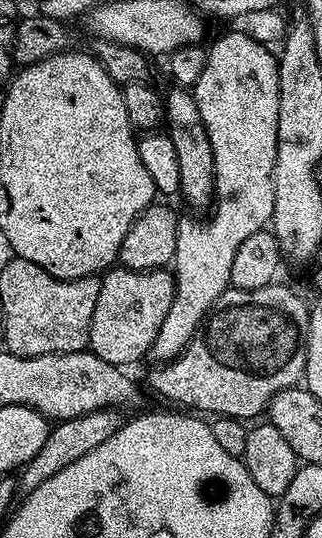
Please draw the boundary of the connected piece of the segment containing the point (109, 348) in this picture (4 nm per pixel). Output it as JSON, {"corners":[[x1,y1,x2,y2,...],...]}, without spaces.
{"corners":[[111,267,101,274,100,277,100,296,96,298,96,311,92,311,92,327,90,328,89,352,95,353,104,363,112,363,119,367,130,367,133,361,138,361,141,357,145,358,152,347,152,339,156,339,160,326,164,323,164,318,168,316,168,307,172,307,174,298,174,275,169,268,165,269,124,269,121,267]]}

